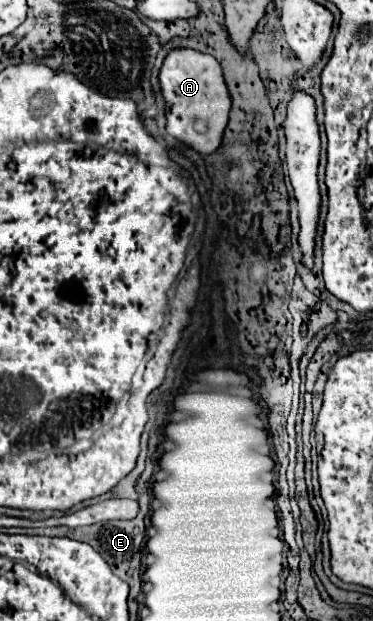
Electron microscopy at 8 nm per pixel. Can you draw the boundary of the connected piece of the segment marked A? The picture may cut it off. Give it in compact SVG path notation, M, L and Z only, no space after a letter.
M190 48L172 50L160 70L160 84L164 100L168 104L166 130L170 136L190 144L202 154L212 154L222 144L224 130L228 126L228 114L232 98L222 76L222 68L216 58Z

